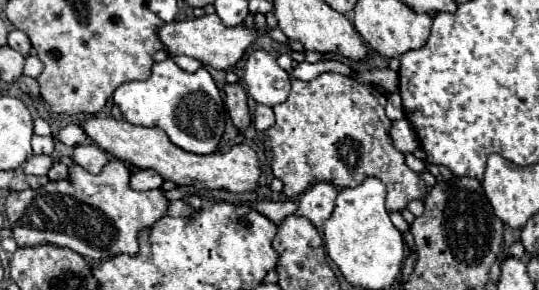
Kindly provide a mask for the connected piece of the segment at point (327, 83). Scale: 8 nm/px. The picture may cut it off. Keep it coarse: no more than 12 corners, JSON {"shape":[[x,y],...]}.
{"shape":[[339,73],[291,81],[265,131],[295,197],[377,177],[387,213],[425,181],[385,99]]}

